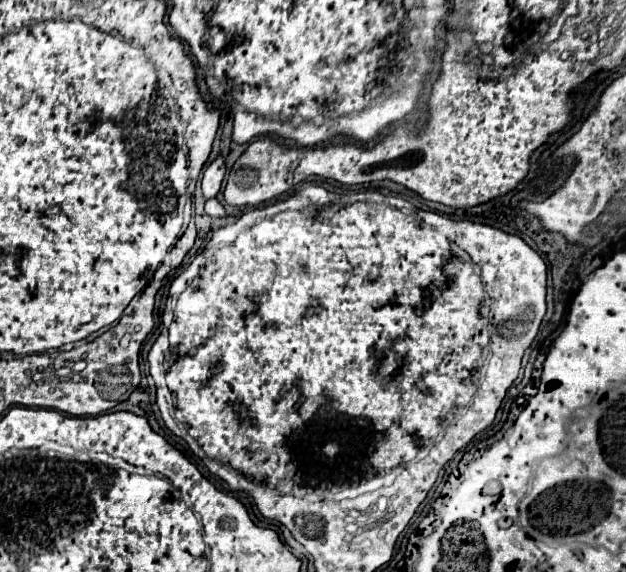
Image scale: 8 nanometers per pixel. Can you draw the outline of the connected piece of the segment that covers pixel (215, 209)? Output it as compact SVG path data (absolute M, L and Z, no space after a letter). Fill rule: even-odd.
M211 198L205 202L205 212L211 216L211 218L223 218L225 216L225 208L221 206L221 202L217 198Z

